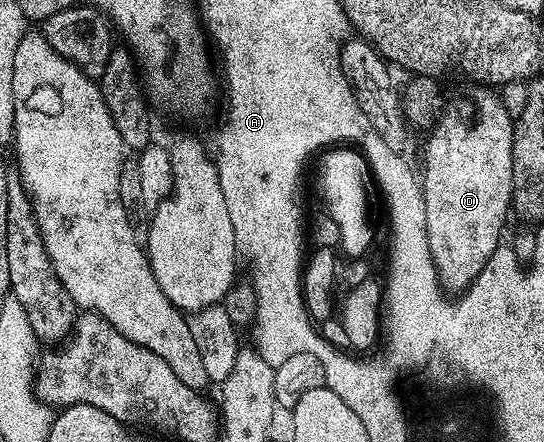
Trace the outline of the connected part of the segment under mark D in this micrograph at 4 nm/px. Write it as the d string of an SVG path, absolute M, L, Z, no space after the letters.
M477 86L470 96L457 96L449 105L440 109L439 115L436 117L434 127L428 133L429 141L425 144L425 176L420 177L421 196L425 200L425 225L427 226L427 246L431 250L431 258L433 265L437 271L437 276L441 279L441 286L449 294L460 294L473 283L479 273L483 270L483 266L487 266L489 259L498 251L497 243L501 240L501 231L505 228L505 219L511 216L512 202L512 136L514 117L509 116L509 112L505 109L505 104L497 96L492 96L490 89L485 86Z

